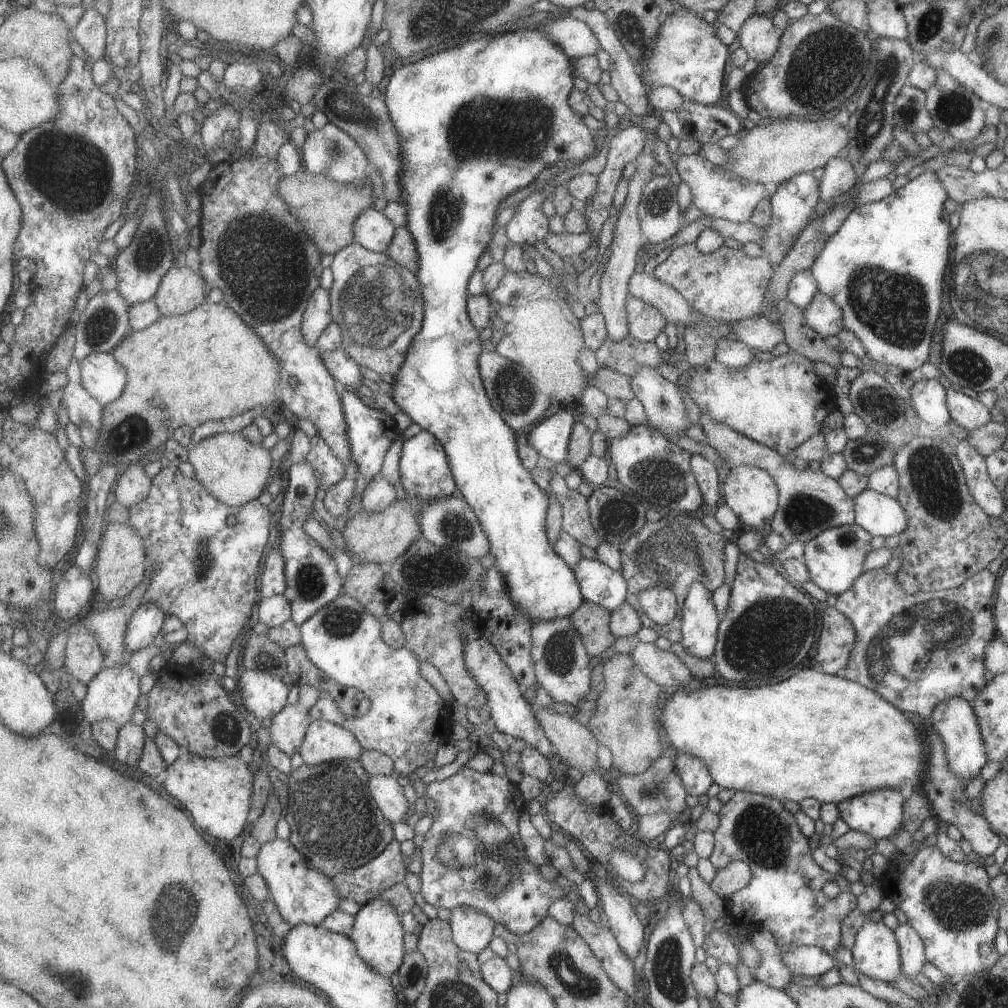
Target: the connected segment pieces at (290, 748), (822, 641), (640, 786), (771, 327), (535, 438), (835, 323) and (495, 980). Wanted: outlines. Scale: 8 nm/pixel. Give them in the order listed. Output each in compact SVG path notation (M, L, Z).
M299 703L288 704L271 719L269 727L271 742L289 756L300 753L312 721L309 710L305 710Z
M834 606L826 607L821 616L815 668L828 675L837 675L848 663L853 643L852 624Z
M666 750L665 754L654 760L645 772L636 775L621 775L613 789L622 795L637 818L670 810L670 817L675 819L686 807L686 792L675 770L674 754L670 750Z
M765 317L746 318L730 324L730 332L738 335L738 340L750 349L770 351L783 342L784 332L780 324Z
M560 410L536 424L529 433L528 440L544 457L569 465L569 445L576 422L571 412Z
M818 290L813 298L802 309L802 319L820 337L834 336L843 326L841 309L827 296Z
M487 947L478 954L478 959L483 978L487 981L487 984L498 993L509 992L509 988L511 989L511 986L513 986L513 970L507 964L505 957L502 958Z

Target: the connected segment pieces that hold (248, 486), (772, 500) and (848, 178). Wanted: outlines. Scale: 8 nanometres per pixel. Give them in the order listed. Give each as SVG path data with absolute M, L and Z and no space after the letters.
M240 432L219 433L189 449L189 462L195 471L195 478L230 507L239 507L259 498L266 491L267 478L276 475L276 464L271 460L269 449L249 442Z
M739 465L729 468L729 472L725 474L725 481L722 484L723 497L725 505L727 505L735 516L740 520L741 524L751 526L758 531L768 528L768 522L773 518L776 511L777 487L773 482L772 476L767 471L749 465Z
M828 158L824 173L818 180L818 197L821 200L834 199L845 191L849 191L857 182L858 178L854 173L854 168L847 159Z

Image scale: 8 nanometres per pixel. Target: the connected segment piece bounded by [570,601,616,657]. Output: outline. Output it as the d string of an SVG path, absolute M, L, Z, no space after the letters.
M585 601L571 616L575 628L584 640L585 648L590 657L599 657L599 654L614 643L613 636L608 627L611 612Z

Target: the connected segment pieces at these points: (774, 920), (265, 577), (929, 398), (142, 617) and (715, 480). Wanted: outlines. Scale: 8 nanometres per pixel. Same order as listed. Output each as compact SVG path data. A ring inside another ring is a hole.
M735 791L734 794L732 794L731 798L727 800L726 803L723 803L719 812L716 814L719 817L719 826L712 832L714 834L714 847L711 851L711 854L708 856L707 860L716 868L720 869L724 866L727 866L730 862L733 861L741 861L747 864L749 867L751 878L749 879L749 882L737 892L734 892L733 894L730 894L726 900L724 900L724 906L726 913L730 916L733 916L735 920L737 920L737 924L744 924L745 926L757 926L757 928L762 928L765 930L768 930L775 939L775 942L779 948L784 949L785 947L788 947L789 945L807 945L807 946L814 946L821 950L824 950L829 954L829 956L834 960L834 964L837 967L842 966L839 962L836 961L835 958L835 950L837 950L837 947L840 945L840 926L841 926L841 920L853 910L853 908L856 907L856 898L849 893L849 883L845 878L843 878L839 873L828 873L824 870L822 870L816 863L813 861L813 858L811 857L811 850L809 848L809 845L807 844L807 837L805 837L797 827L797 824L795 823L795 817L793 817L793 813L789 813L785 808L783 808L782 802L778 801L777 799L765 796L765 795L756 795L751 793L746 793L745 791ZM825 882L835 882L835 884L839 888L839 893L834 898L828 898L822 891L821 888L823 888L823 884Z
M276 546L268 554L260 574L261 595L263 598L284 595L287 585L286 558L280 547Z
M920 379L909 387L910 408L925 424L942 427L950 421L945 390L937 379Z
M141 604L129 619L125 635L127 657L132 652L151 646L153 640L164 630L166 618L166 612L156 604Z
M698 453L690 456L690 467L702 496L702 512L715 508L721 498L719 470L715 469L715 465L709 459Z

